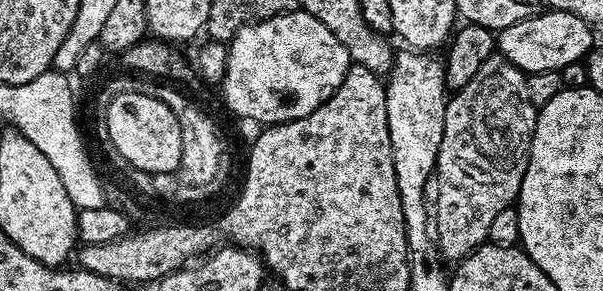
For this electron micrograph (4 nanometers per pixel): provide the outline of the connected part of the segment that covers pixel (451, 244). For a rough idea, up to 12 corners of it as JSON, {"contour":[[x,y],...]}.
{"contour":[[500,55],[446,100],[435,245],[486,244],[516,202],[538,106]]}

